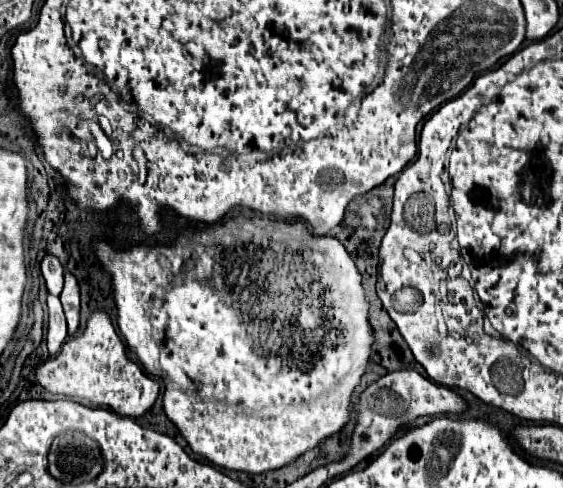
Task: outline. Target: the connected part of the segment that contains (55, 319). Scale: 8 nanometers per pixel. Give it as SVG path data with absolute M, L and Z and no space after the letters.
M47 295L47 307L49 307L49 325L47 325L47 347L49 353L55 357L59 353L59 347L63 345L67 337L67 323L63 315L63 307L57 295Z

